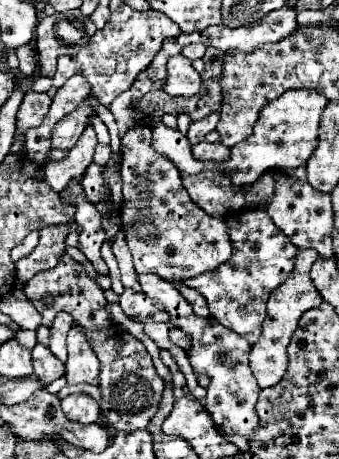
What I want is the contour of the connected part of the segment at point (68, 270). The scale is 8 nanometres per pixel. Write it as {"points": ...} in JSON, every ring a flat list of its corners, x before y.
{"points":[[68,254,60,258,56,268,42,272,28,282,28,298,34,302,36,310,42,314,44,326,52,326,52,320,58,312,72,314,74,322,88,330,102,330,102,328,112,326,112,318,106,310,108,300,104,296,104,290,98,286,96,280,88,276,88,272,84,270,84,264,76,262]]}

